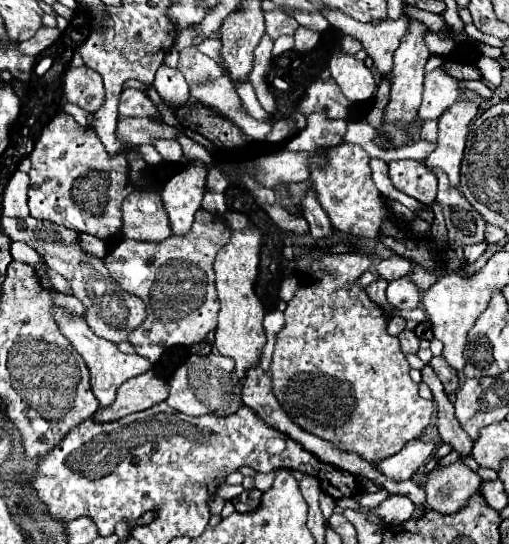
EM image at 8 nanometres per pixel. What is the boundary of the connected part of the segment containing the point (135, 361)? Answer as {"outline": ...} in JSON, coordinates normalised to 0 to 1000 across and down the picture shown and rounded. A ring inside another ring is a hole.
{"outline":[[[106,568],[106,583],[118,597],[118,608],[126,612],[126,619],[141,631],[141,638],[165,656],[173,678],[177,678],[177,704],[181,704],[181,722],[189,726],[193,741],[196,741],[196,752],[208,752],[224,741],[228,733],[228,719],[232,711],[255,697],[255,693],[267,693],[275,686],[287,686],[299,671],[295,664],[283,664],[283,656],[267,656],[267,653],[248,653],[248,649],[236,649],[232,638],[193,616],[181,612],[181,605],[169,597],[165,586],[153,586],[153,583],[134,583],[126,575],[126,568]]]}

